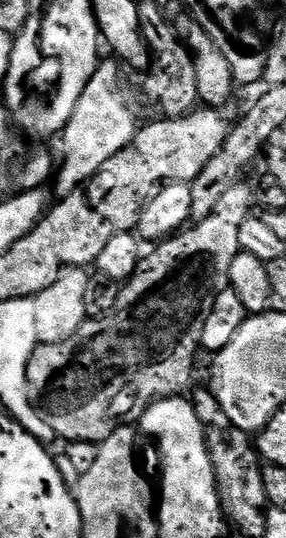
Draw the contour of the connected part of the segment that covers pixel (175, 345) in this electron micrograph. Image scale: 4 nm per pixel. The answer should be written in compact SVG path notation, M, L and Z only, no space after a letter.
M245 182L233 184L231 190L227 190L227 194L223 194L223 198L219 198L219 203L215 205L215 210L210 216L198 220L192 226L186 227L184 230L160 241L154 247L157 249L150 256L148 253L138 263L133 277L124 281L121 293L119 294L119 302L115 302L115 310L113 312L108 312L105 316L86 319L85 324L79 326L79 330L75 330L75 334L71 334L71 338L67 338L67 342L51 342L50 344L37 345L36 350L31 354L31 362L27 362L27 386L25 388L29 391L29 400L35 406L39 418L43 418L43 422L47 422L47 426L51 426L54 437L60 438L62 436L65 442L77 441L79 443L93 443L98 445L101 441L106 440L116 428L122 427L128 421L125 419L132 412L134 414L140 413L142 410L148 408L154 400L163 400L166 396L182 395L186 391L184 388L189 383L194 383L195 373L193 363L197 355L199 355L201 339L203 338L203 326L207 322L207 314L211 314L211 306L215 306L215 298L219 293L229 287L231 262L241 252L239 230L243 230L243 222L250 219L251 212L249 212L249 207L254 207L254 204L255 192L252 187L248 188Z

